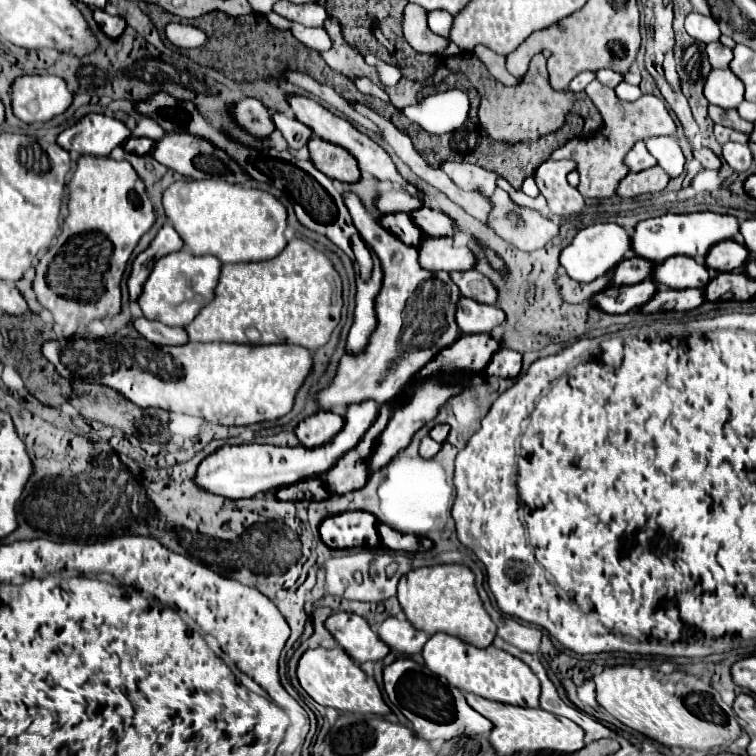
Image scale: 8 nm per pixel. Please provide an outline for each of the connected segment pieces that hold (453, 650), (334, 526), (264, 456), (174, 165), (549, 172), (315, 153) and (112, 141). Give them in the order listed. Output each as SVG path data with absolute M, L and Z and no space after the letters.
M434 633L426 641L422 649L422 657L426 667L434 671L434 675L444 677L448 683L456 685L464 693L476 693L484 699L502 701L520 707L538 707L538 697L540 697L538 677L530 671L526 663L522 663L520 659L512 657L502 649L496 649L492 645L486 649L476 649L448 633Z
M348 511L332 515L322 521L320 537L330 549L350 549L350 547L378 547L378 529L374 527L374 515L366 511Z
M374 401L348 407L348 413L344 417L346 427L342 427L342 431L332 441L312 449L304 445L296 445L296 447L274 447L274 445L258 445L258 443L224 445L198 465L194 483L196 487L214 495L222 495L228 499L244 499L244 497L254 497L258 493L276 491L278 487L286 487L302 479L316 477L318 471L326 471L326 467L330 467L330 463L334 463L334 459L338 459L342 451L354 447L354 443L358 443L358 439L362 437L362 431L366 431L366 427L370 427L370 423L374 423L376 417L378 417L378 409Z
M182 133L182 135L166 135L162 137L160 141L156 141L156 147L152 151L152 157L166 165L168 169L184 175L184 177L190 177L190 179L212 179L212 177L218 177L216 173L210 173L210 171L202 171L200 167L196 167L196 157L200 155L206 155L206 153L216 153L218 149L202 139L202 137L196 137L196 135L190 135L190 133Z
M548 159L536 173L536 185L540 189L540 193L548 199L548 207L550 213L554 215L570 215L570 213L578 213L584 207L584 199L578 191L574 191L576 187L572 187L566 181L568 171L574 169L574 163L570 161L554 161Z
M312 137L308 141L308 151L314 167L318 167L318 171L328 175L330 179L342 181L342 183L356 183L360 179L358 165L348 151L332 143L326 143L318 137Z
M90 113L76 125L62 131L58 145L80 155L108 155L114 147L124 145L130 137L132 133L122 121L108 115Z

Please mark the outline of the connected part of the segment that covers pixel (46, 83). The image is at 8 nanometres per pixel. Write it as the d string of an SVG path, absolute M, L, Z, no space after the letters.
M22 75L12 85L12 109L24 123L46 123L72 105L74 93L54 75Z

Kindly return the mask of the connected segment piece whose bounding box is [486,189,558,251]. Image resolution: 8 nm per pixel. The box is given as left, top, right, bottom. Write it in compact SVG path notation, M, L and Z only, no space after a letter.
M496 189L490 195L490 203L492 209L486 225L520 251L540 249L558 233L556 223L530 207L516 205L504 189Z

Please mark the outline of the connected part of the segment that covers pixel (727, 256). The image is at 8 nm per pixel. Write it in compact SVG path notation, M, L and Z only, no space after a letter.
M732 239L716 243L708 255L704 265L714 273L730 273L734 269L742 269L748 259L748 251L744 245L734 243Z

